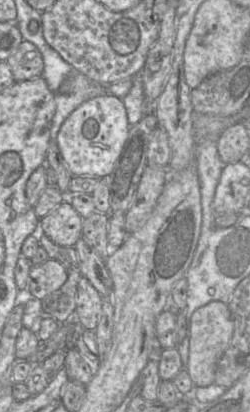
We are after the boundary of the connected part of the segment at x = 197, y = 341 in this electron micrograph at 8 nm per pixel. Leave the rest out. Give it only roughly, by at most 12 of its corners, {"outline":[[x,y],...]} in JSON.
{"outline":[[212,301],[190,321],[187,370],[194,387],[215,383],[233,336],[229,306]]}

